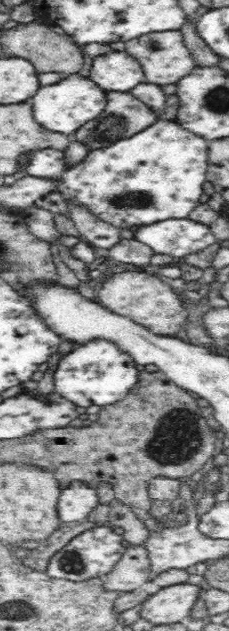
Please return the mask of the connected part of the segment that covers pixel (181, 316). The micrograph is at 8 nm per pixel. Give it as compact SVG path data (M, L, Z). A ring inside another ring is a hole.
M151 269L140 272L125 271L117 273L104 281L95 292L96 299L115 314L131 318L140 326L145 326L152 334L176 336L183 335L188 325L188 311L183 308L177 292L157 279Z

